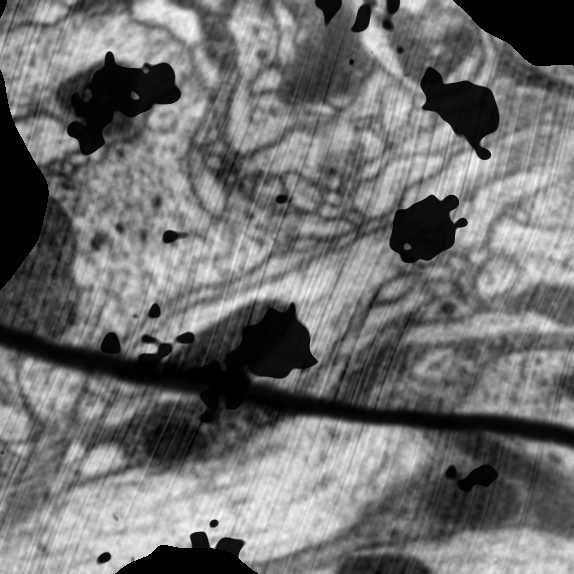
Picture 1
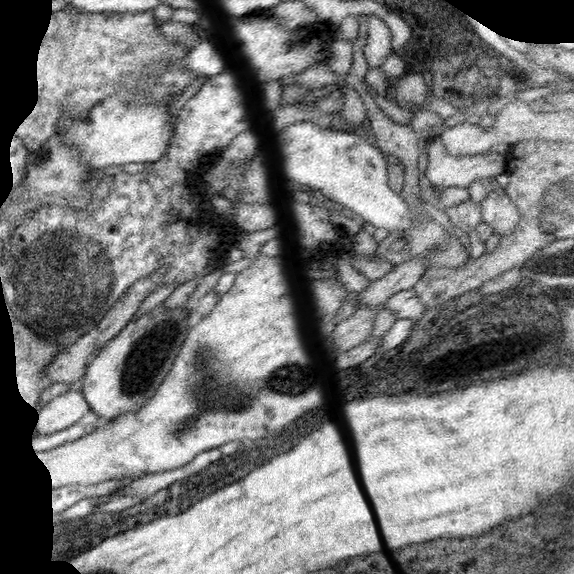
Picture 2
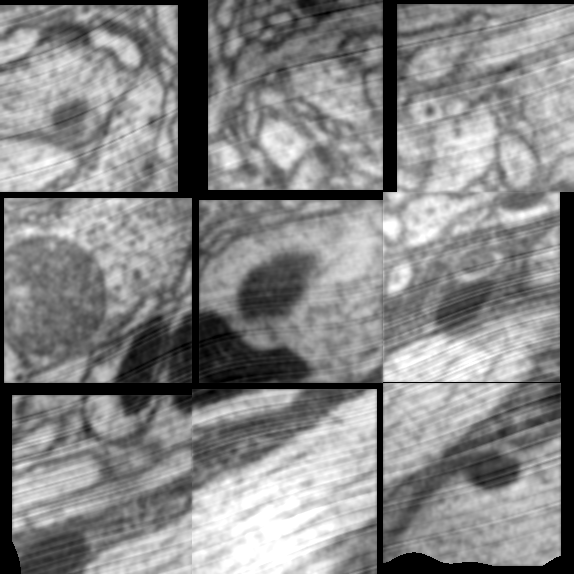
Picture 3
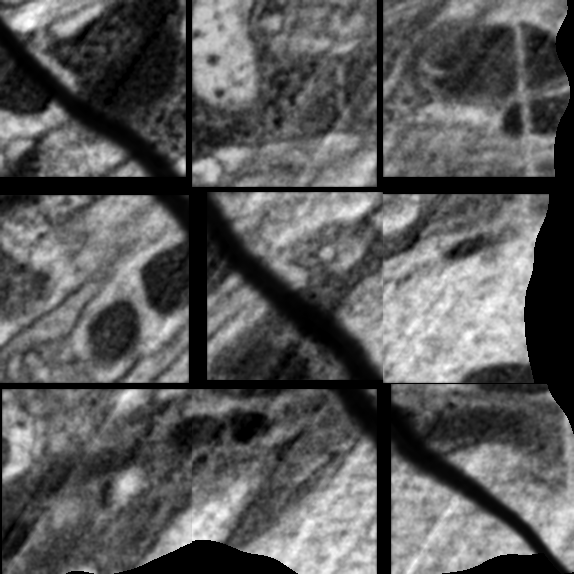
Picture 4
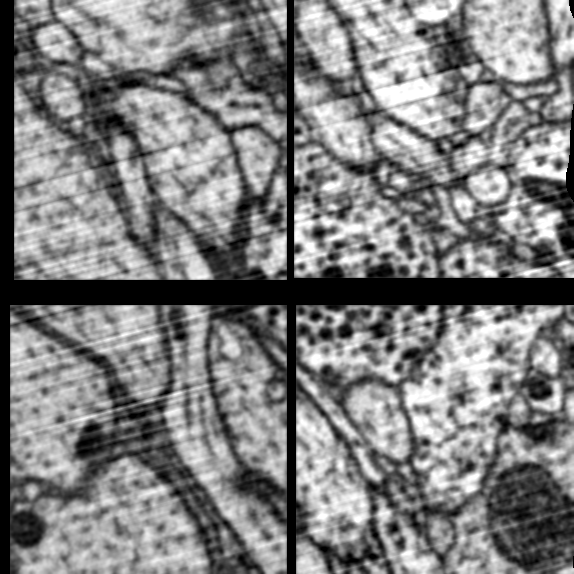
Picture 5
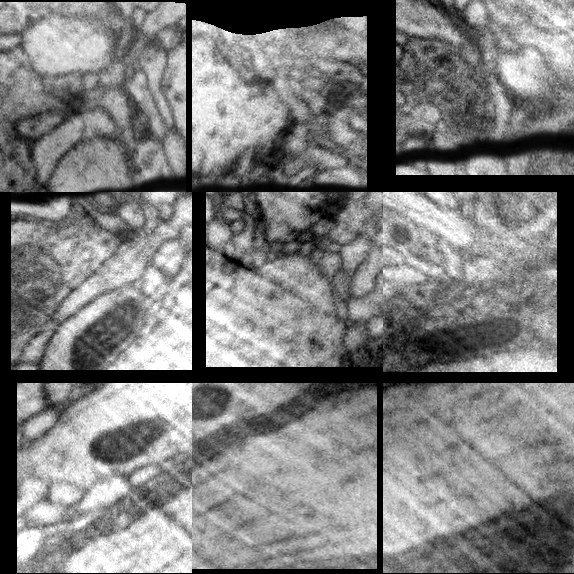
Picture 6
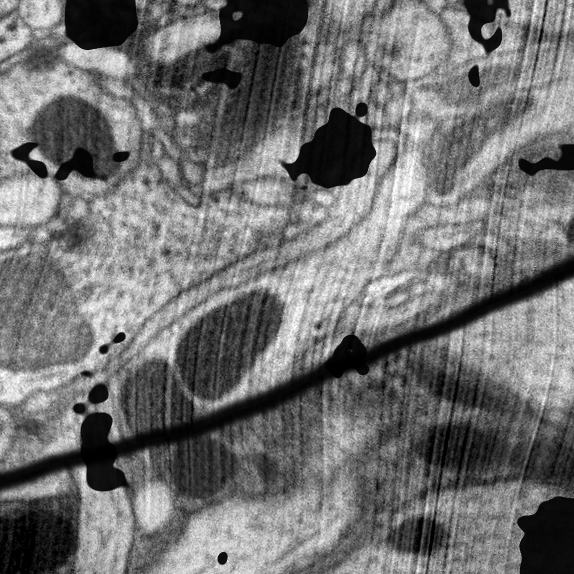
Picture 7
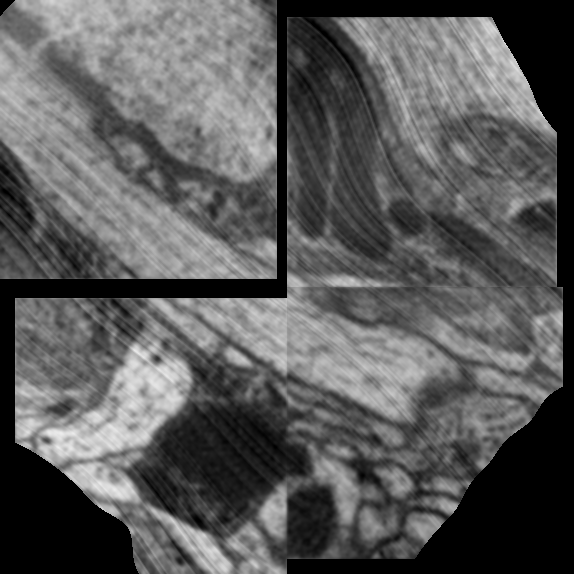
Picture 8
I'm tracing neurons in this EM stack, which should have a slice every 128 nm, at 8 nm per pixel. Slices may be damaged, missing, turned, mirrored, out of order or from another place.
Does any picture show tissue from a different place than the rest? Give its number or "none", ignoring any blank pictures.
5

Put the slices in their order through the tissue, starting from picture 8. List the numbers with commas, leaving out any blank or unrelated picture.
8, 4, 7, 1, 3, 2, 6

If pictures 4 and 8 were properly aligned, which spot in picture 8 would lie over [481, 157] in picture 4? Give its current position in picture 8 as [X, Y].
[31, 121]

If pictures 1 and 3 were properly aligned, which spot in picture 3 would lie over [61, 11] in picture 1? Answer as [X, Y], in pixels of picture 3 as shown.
[25, 49]

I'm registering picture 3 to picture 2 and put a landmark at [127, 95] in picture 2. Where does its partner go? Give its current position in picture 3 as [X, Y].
[69, 113]

